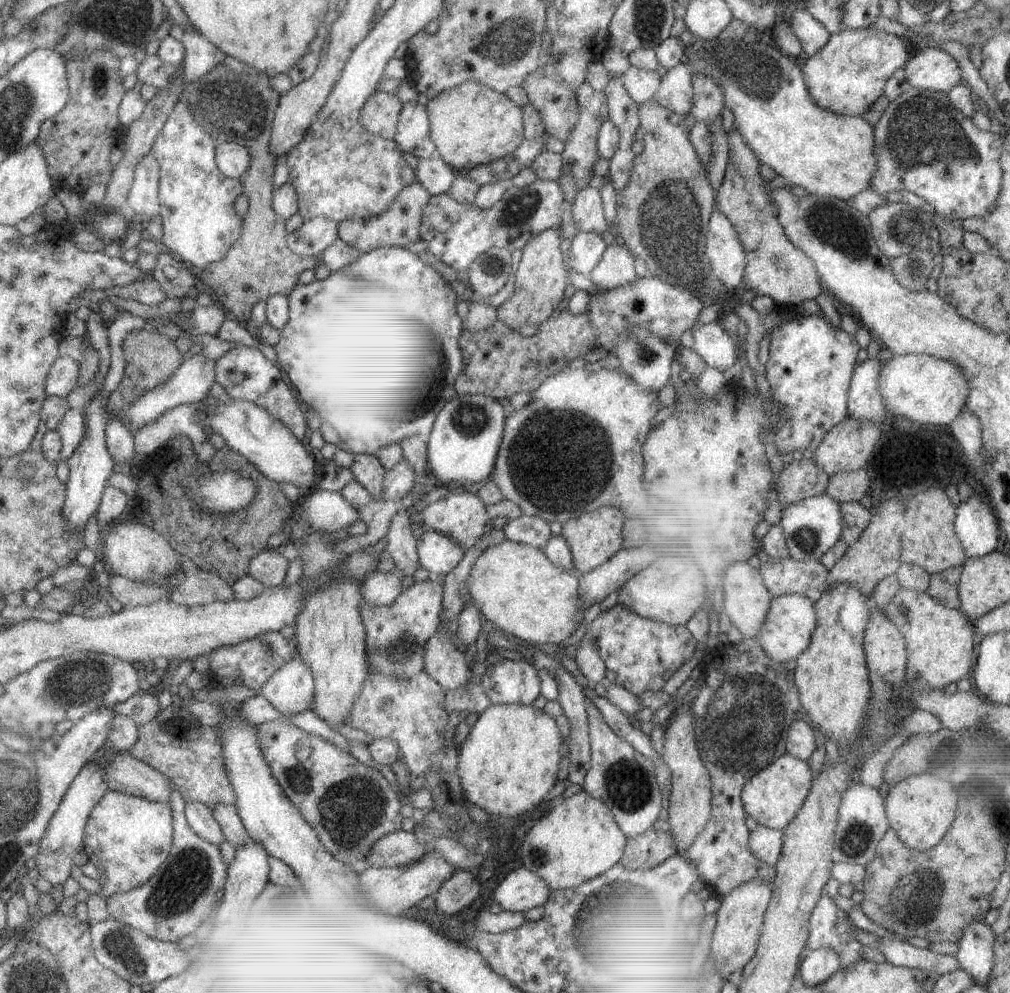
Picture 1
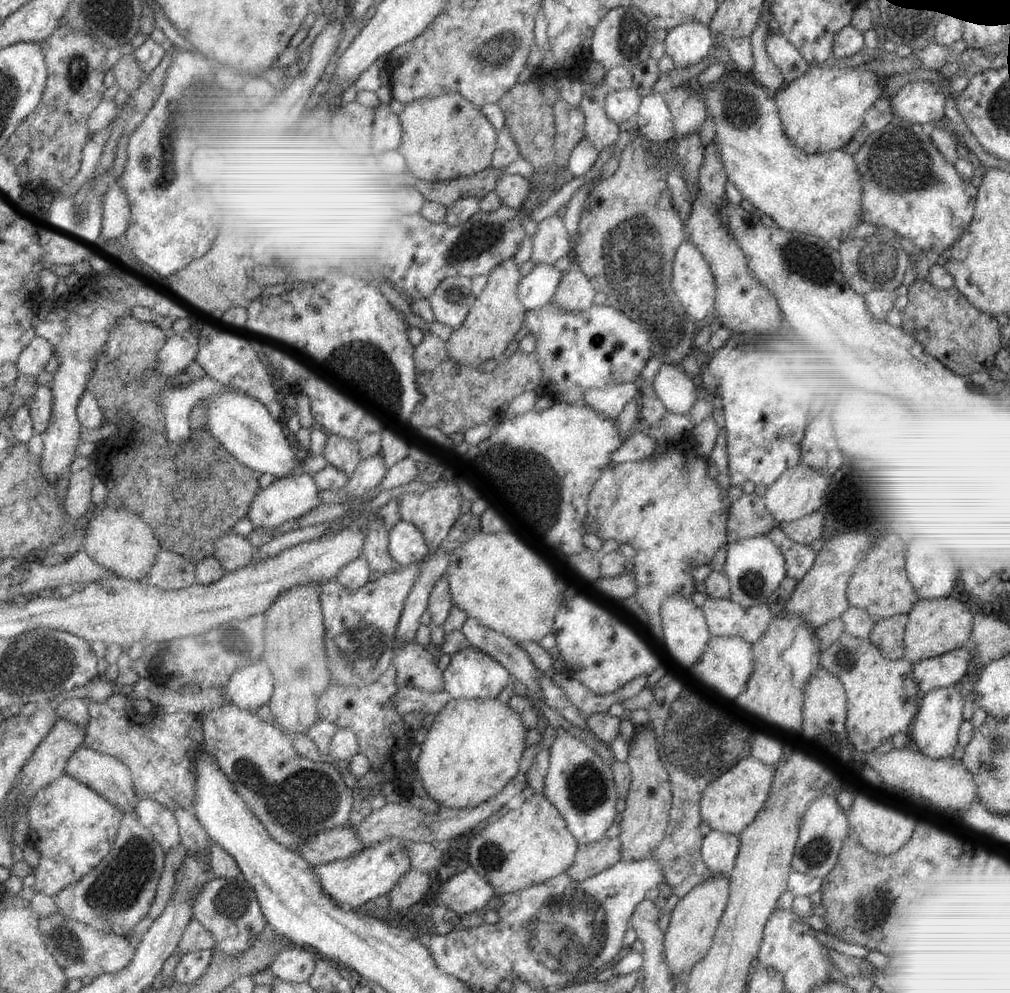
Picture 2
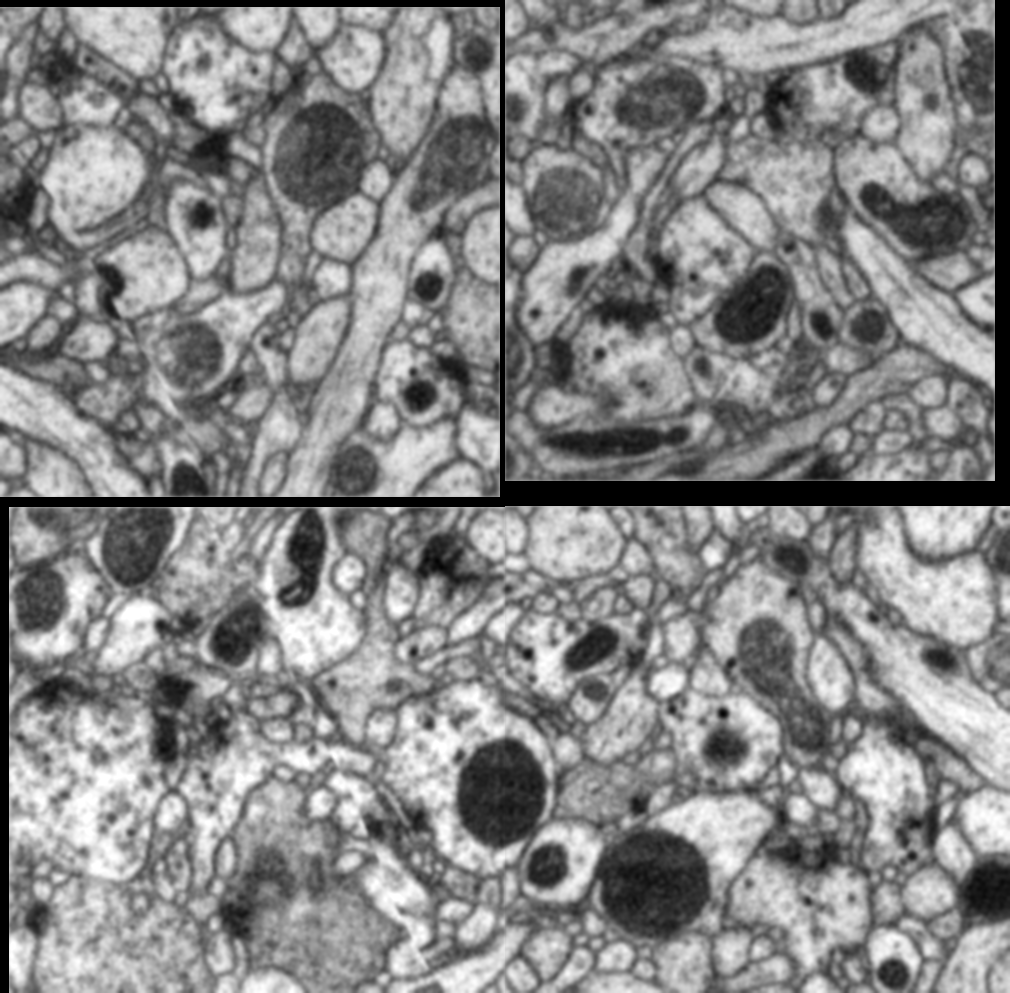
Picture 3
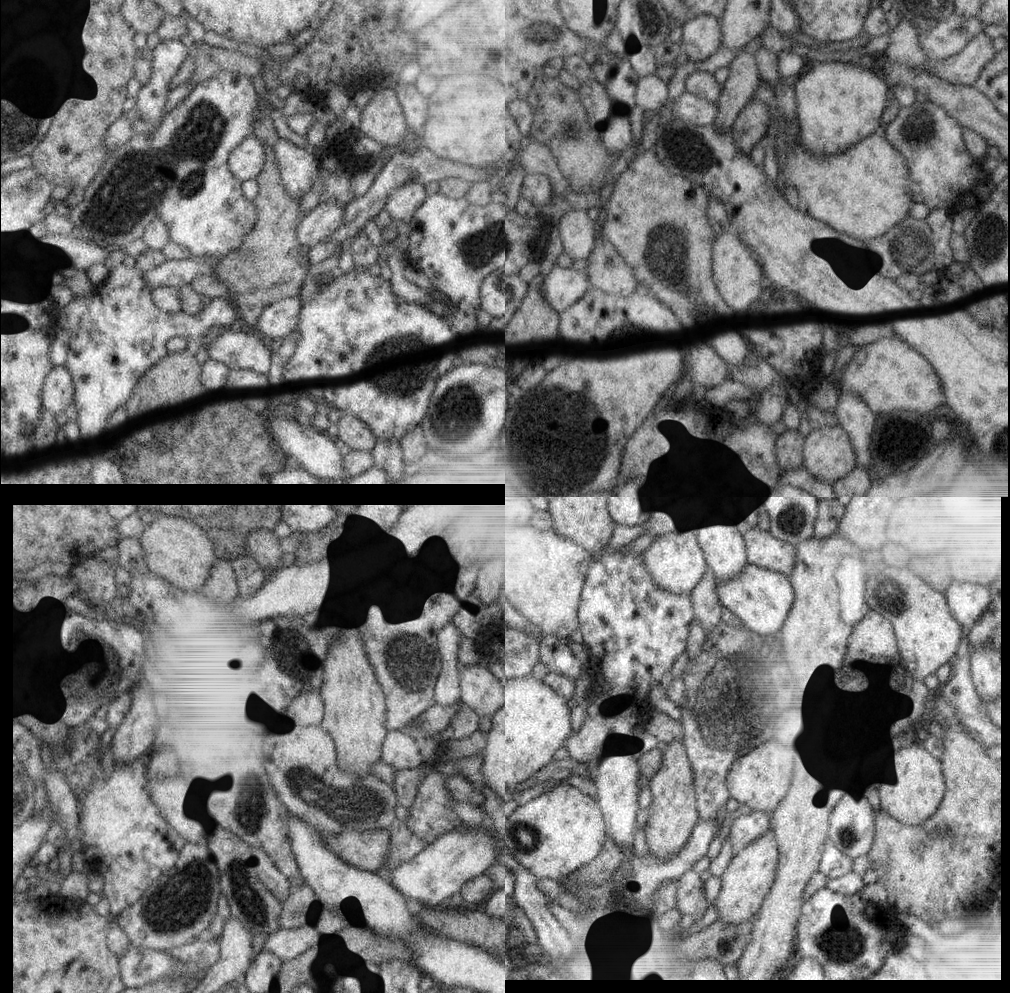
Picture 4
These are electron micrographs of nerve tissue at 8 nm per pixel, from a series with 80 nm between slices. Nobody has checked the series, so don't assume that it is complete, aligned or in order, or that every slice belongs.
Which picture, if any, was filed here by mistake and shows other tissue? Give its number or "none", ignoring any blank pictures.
none

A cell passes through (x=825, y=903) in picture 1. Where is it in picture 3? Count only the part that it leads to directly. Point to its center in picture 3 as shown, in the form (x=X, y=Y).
(x=423, y=388)

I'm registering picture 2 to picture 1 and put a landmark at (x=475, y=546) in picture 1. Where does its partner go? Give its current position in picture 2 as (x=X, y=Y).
(x=448, y=534)

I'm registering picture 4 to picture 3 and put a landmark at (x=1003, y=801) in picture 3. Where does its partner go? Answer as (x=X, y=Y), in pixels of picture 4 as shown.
(x=903, y=351)

